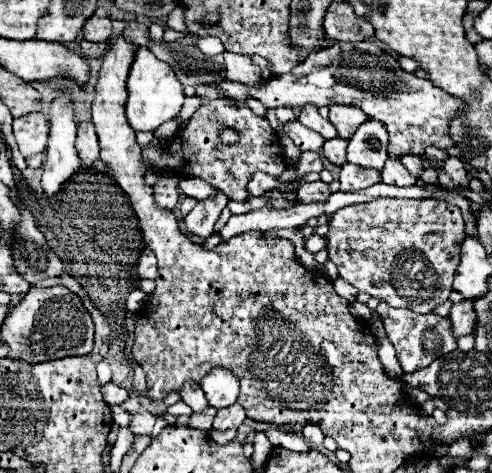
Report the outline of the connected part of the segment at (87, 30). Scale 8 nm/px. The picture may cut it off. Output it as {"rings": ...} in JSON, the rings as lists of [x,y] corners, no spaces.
{"rings":[[[91,16],[83,28],[83,38],[89,42],[105,42],[105,40],[109,40],[111,34],[113,34],[113,28],[111,28],[109,18]]]}

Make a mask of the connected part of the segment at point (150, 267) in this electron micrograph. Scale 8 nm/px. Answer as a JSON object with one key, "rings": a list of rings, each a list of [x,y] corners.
{"rings":[[[149,248],[141,256],[137,272],[139,272],[139,278],[157,278],[157,258]]]}

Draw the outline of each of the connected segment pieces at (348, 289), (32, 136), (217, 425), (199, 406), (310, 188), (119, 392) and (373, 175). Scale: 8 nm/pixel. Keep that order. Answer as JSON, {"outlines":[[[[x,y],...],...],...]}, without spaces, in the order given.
{"outlines":[[[[340,279],[340,283],[333,283],[333,286],[336,293],[347,301],[354,302],[356,300],[358,290],[345,280]]],[[[41,112],[27,114],[13,120],[13,134],[19,146],[19,152],[27,158],[45,150],[47,144],[47,122]]],[[[239,404],[221,408],[213,420],[213,428],[215,430],[227,430],[227,428],[237,428],[243,424],[243,420],[247,418],[245,410]]],[[[185,382],[185,384],[181,386],[181,394],[179,394],[179,396],[181,396],[181,400],[183,400],[187,406],[193,408],[193,412],[201,412],[201,410],[205,410],[205,408],[209,406],[205,394],[201,392],[201,388],[199,388],[197,384]]],[[[321,180],[313,182],[313,184],[301,184],[297,196],[301,202],[323,202],[329,196],[329,186]]],[[[109,382],[107,386],[103,386],[103,398],[107,400],[109,406],[119,406],[121,402],[125,402],[129,398],[129,392],[113,382]]],[[[345,164],[341,168],[339,182],[341,182],[341,192],[363,190],[363,188],[369,188],[369,186],[381,182],[381,170],[359,168],[357,164]]]]}

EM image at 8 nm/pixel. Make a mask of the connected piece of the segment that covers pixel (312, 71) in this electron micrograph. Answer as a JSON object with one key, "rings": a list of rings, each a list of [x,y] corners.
{"rings":[[[337,42],[333,48],[309,54],[305,62],[297,64],[291,72],[273,76],[263,84],[247,86],[223,80],[215,82],[215,88],[221,92],[221,98],[229,100],[233,106],[245,104],[247,98],[261,100],[267,108],[291,106],[301,110],[305,104],[313,104],[317,108],[331,104],[357,106],[369,118],[379,120],[387,128],[391,158],[401,158],[407,152],[423,156],[425,148],[429,146],[453,146],[453,140],[447,136],[447,128],[451,118],[465,108],[463,100],[443,92],[429,80],[421,80],[409,72],[403,72],[397,66],[397,60],[391,54],[381,52],[375,42]]]}

